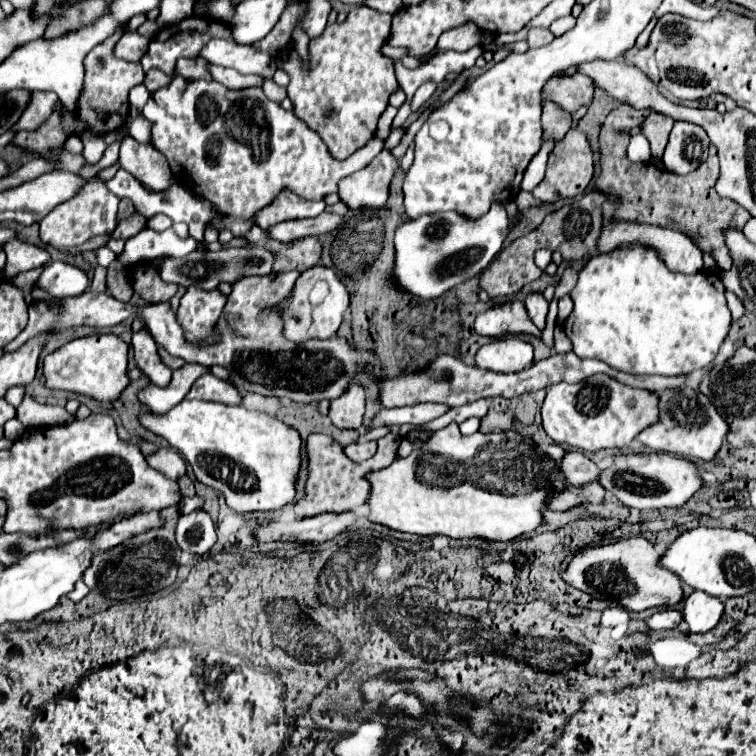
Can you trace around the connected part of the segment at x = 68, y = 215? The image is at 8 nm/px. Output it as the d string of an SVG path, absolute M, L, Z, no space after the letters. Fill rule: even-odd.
M94 177L84 187L80 187L80 191L72 199L54 207L54 211L48 213L40 221L40 239L46 245L60 249L60 247L81 246L92 235L112 233L118 225L118 219L116 219L118 217L118 203L120 203L120 199L104 185L104 181L100 177Z

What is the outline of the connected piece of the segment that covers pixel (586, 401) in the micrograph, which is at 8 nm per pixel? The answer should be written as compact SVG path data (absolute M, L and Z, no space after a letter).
M594 375L574 385L552 385L542 405L542 425L550 439L582 451L626 447L642 429L656 423L656 419L658 399L652 391L632 389L608 375Z

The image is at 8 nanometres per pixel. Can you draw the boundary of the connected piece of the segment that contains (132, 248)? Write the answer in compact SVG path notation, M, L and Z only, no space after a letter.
M142 229L136 237L125 242L120 261L132 265L158 257L185 257L197 247L198 243L192 237L180 239L172 229L166 229L162 233L152 229Z

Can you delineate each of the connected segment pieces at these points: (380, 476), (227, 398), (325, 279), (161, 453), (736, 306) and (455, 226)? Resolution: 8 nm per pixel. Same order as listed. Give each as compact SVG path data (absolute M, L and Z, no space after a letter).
M450 423L436 431L422 449L412 451L406 459L396 459L392 465L368 475L368 515L372 523L386 525L396 531L416 535L448 535L452 539L484 537L490 541L510 541L532 533L542 523L542 511L552 495L552 489L564 489L568 483L556 471L556 463L540 453L528 437L516 431L506 433L474 433L462 437L458 423Z
M204 373L196 379L192 389L188 391L186 399L204 399L204 401L218 401L224 405L240 405L242 395L230 381L222 381L212 373Z
M320 265L306 269L296 281L292 299L286 301L286 311L282 313L284 315L284 337L296 343L308 341L310 337L330 339L332 335L336 335L346 309L348 309L348 291L344 283L338 279L338 275L332 269L320 267Z
M158 447L152 455L146 455L146 459L148 459L148 463L154 469L158 469L164 475L168 475L168 479L172 479L172 481L176 481L178 477L184 477L186 475L184 461L180 459L178 453L174 453L168 447Z
M725 289L725 296L727 300L727 306L732 313L732 318L734 321L737 321L740 317L742 317L745 311L742 300L728 289Z
M500 203L492 205L492 211L480 219L464 219L454 211L424 215L402 223L394 235L394 267L392 285L398 291L410 293L422 299L436 299L456 285L482 273L488 263L502 249L508 235L508 215Z

